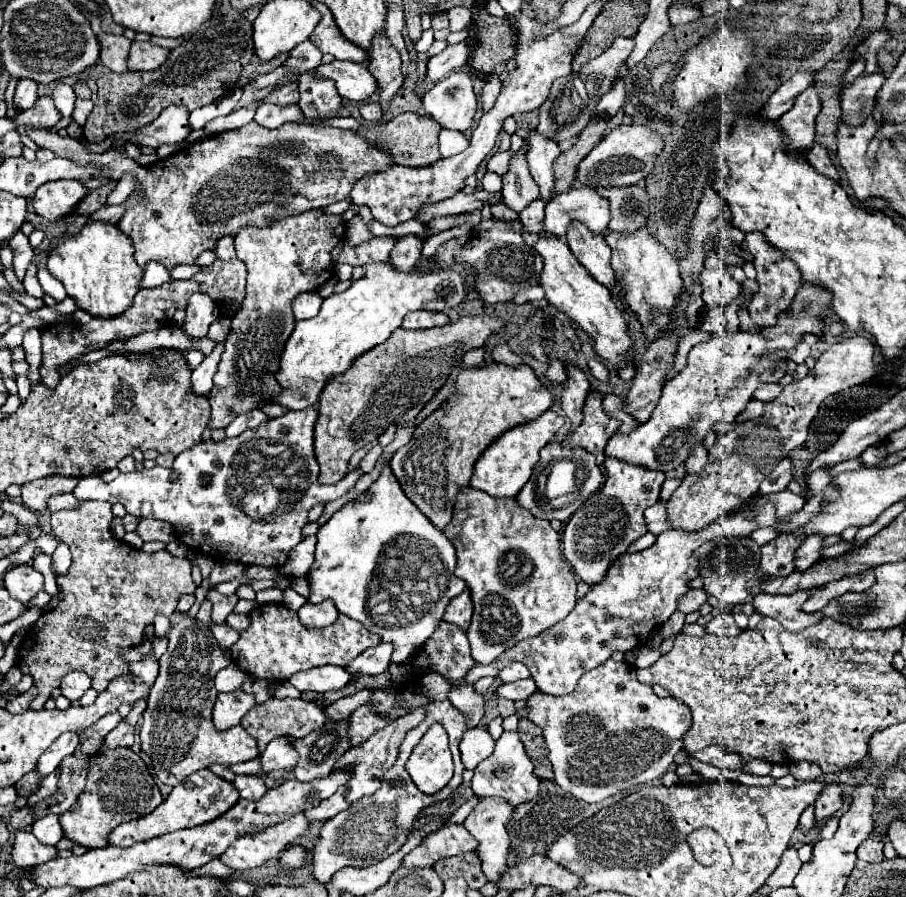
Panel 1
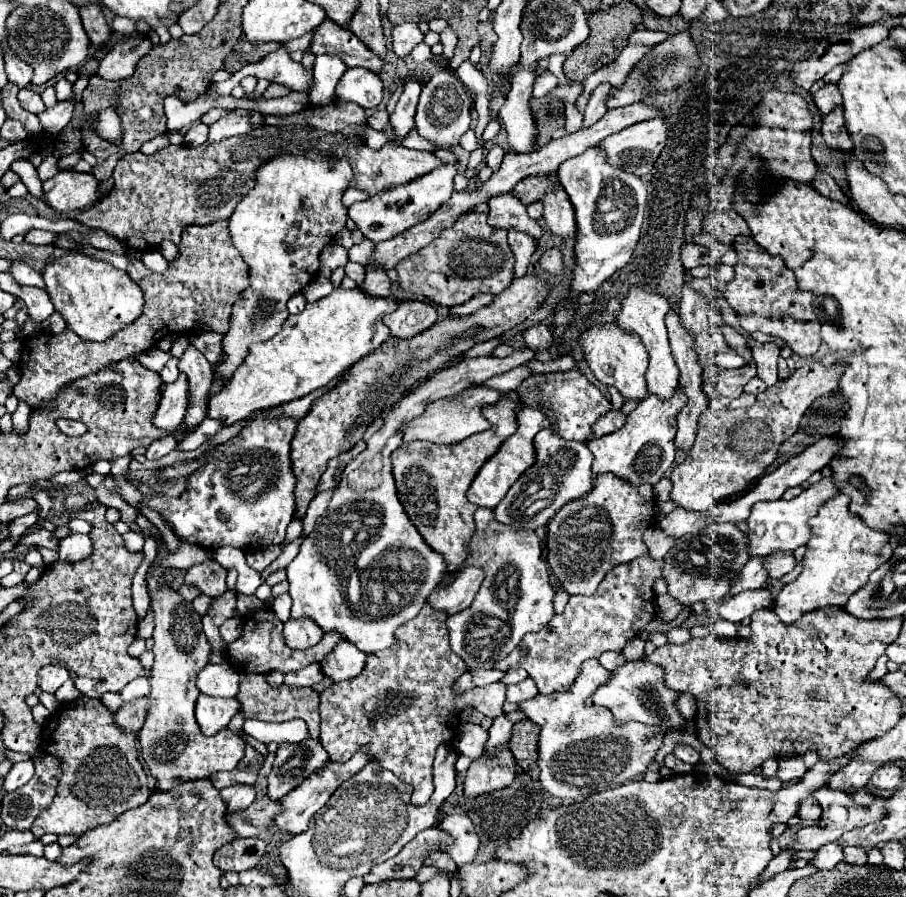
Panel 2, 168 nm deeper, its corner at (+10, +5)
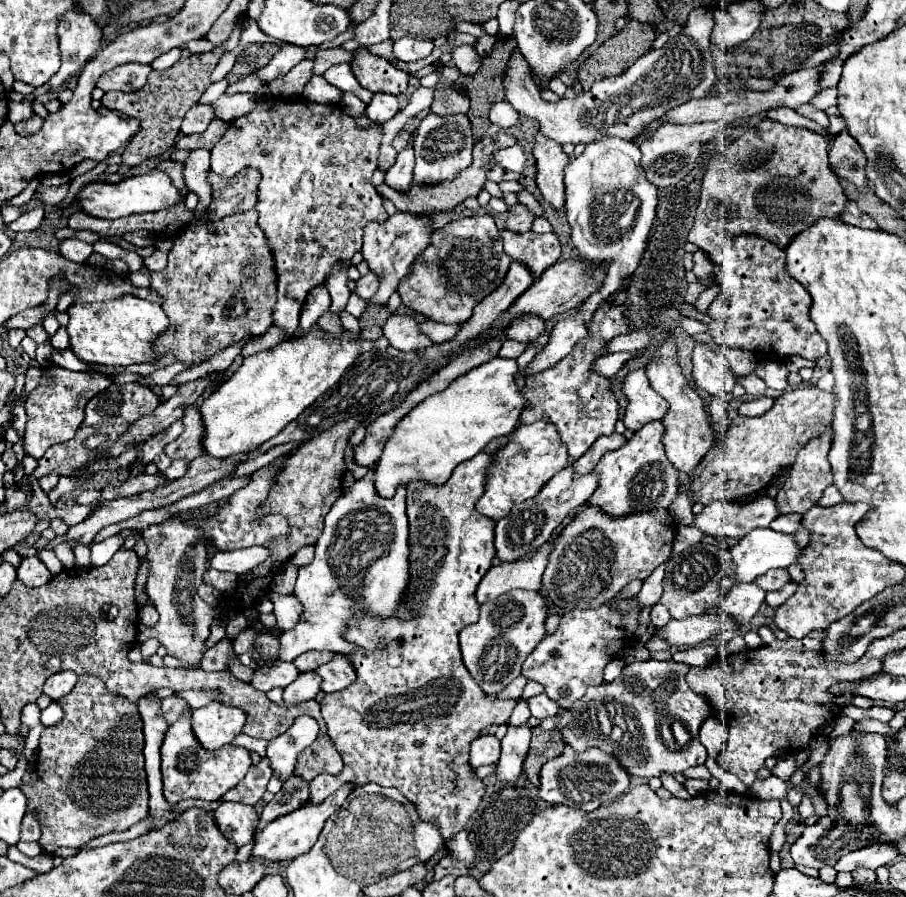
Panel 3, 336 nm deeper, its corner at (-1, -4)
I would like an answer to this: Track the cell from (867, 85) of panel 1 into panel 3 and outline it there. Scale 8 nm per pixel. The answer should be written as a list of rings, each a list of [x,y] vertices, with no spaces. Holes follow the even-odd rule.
[[[846,129],[840,131],[832,141],[830,167],[834,169],[834,173],[838,177],[848,179],[856,187],[862,187],[868,183],[866,173],[864,173],[864,167],[866,167],[864,153],[860,151],[860,145],[856,143],[856,139],[852,139],[852,135],[848,135]]]

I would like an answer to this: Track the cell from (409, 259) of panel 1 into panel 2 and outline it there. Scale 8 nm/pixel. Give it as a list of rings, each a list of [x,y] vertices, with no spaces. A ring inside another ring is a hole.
[[[369,266],[365,280],[359,284],[361,290],[365,290],[365,294],[375,296],[375,298],[385,298],[389,296],[389,278],[385,274],[385,270],[377,268],[377,266]]]

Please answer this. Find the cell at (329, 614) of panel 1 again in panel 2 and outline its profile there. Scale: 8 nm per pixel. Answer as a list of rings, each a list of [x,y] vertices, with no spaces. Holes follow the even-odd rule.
[[[289,620],[285,622],[285,644],[291,650],[307,650],[311,646],[315,646],[317,642],[321,642],[323,632],[319,630],[319,626],[313,626],[313,622],[305,620]]]

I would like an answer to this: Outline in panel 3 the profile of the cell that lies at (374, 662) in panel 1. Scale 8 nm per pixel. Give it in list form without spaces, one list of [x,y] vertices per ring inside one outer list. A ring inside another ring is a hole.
[[[340,653],[334,655],[330,663],[320,665],[316,673],[322,677],[322,691],[326,693],[342,691],[356,681],[356,667],[352,667],[352,661]]]

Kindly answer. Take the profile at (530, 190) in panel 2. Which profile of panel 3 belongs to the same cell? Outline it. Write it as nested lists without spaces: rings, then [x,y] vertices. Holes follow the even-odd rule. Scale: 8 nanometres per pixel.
[[[516,203],[514,207],[510,207],[508,219],[506,219],[506,229],[512,231],[528,231],[532,227],[532,221],[536,219],[536,215],[522,203]]]

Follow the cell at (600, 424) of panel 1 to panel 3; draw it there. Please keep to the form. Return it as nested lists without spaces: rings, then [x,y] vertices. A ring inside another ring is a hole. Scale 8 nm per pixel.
[[[610,301],[604,303],[590,323],[588,335],[576,343],[572,355],[564,357],[556,367],[542,371],[538,375],[526,377],[526,387],[522,395],[526,399],[526,409],[520,417],[520,423],[534,423],[540,419],[552,421],[558,427],[558,433],[568,447],[568,455],[576,461],[582,457],[588,447],[600,437],[614,433],[614,425],[618,421],[618,403],[614,393],[610,391],[610,383],[606,377],[594,373],[590,367],[604,353],[604,347],[616,335],[628,333],[628,323],[624,319],[624,307],[612,307]]]

